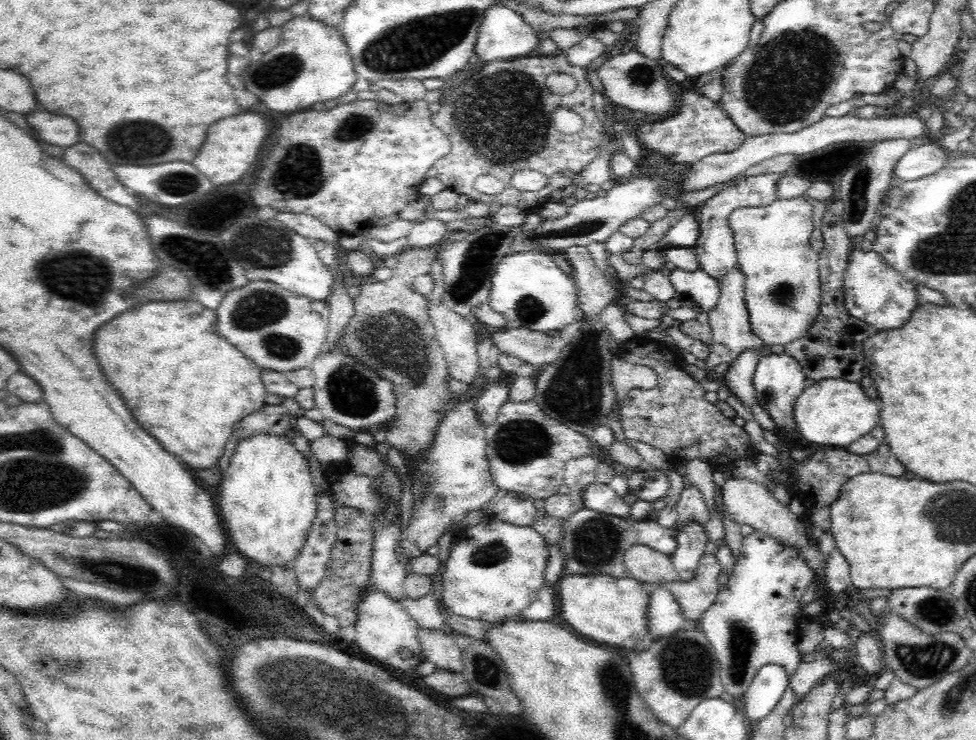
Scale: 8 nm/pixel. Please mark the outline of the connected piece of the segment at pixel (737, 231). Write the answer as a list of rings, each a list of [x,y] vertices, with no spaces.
[[[804,197],[792,199],[777,199],[770,205],[759,207],[740,207],[737,208],[728,217],[729,227],[733,230],[733,237],[735,238],[735,247],[737,250],[737,266],[744,273],[745,276],[745,303],[749,312],[750,324],[752,326],[752,333],[761,339],[768,349],[774,344],[781,344],[785,346],[788,342],[794,342],[808,335],[812,329],[812,324],[816,322],[818,314],[820,314],[820,304],[822,300],[822,285],[820,284],[819,273],[819,254],[810,247],[810,234],[813,231],[812,226],[812,204],[808,204]]]

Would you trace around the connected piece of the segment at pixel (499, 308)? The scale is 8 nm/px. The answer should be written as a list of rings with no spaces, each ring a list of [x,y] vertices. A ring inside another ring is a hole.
[[[534,249],[505,256],[492,275],[489,305],[510,324],[532,331],[562,331],[574,320],[578,305],[574,277],[548,254]]]

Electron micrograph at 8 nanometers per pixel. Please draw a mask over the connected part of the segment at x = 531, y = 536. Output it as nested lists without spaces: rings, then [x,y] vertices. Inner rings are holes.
[[[493,516],[456,534],[458,544],[442,574],[444,605],[454,614],[489,623],[518,617],[545,586],[543,575],[550,554],[544,538],[531,526],[516,526]]]

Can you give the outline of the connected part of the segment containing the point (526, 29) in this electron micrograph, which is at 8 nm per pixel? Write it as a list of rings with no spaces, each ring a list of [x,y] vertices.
[[[496,2],[484,12],[480,33],[477,36],[475,54],[484,64],[496,60],[508,61],[527,57],[537,52],[541,38],[542,36],[538,34],[538,31],[531,24],[528,24],[528,21],[524,20],[520,13]]]

